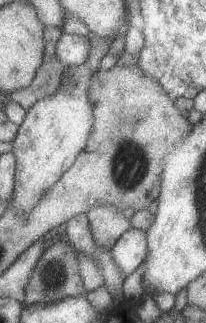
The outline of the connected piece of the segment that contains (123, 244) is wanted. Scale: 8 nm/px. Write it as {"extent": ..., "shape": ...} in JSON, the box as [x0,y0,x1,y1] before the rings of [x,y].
{"extent":[110,227,148,278],"shape":[[[131,227],[119,237],[118,243],[110,251],[126,278],[146,259],[148,253],[146,231]]]}

